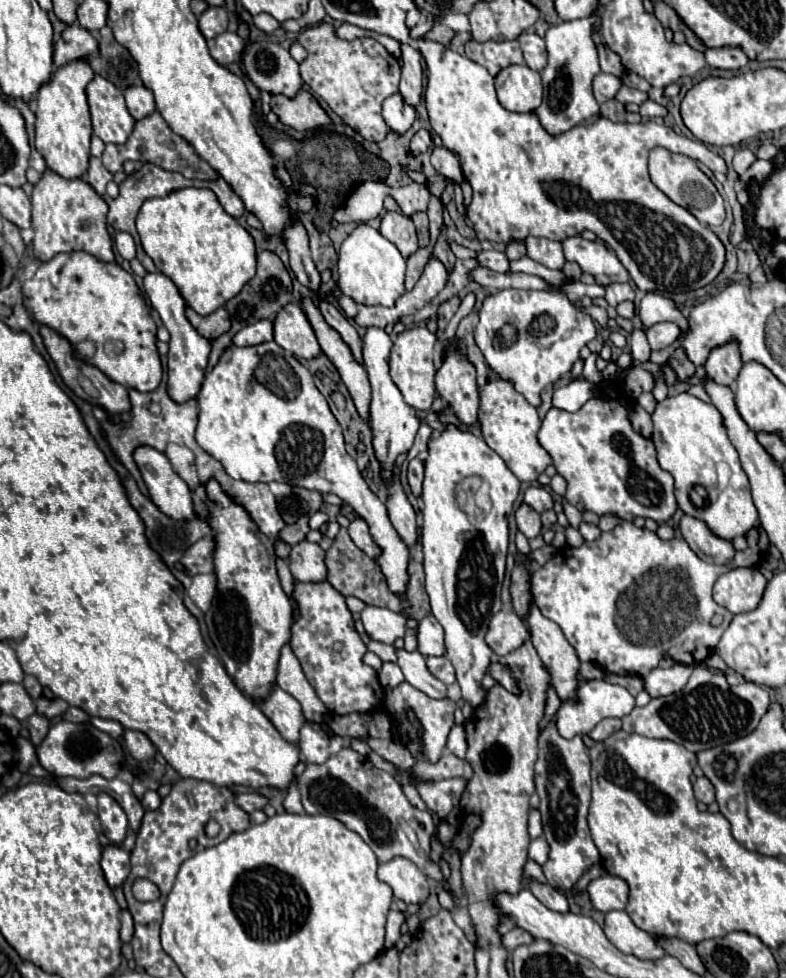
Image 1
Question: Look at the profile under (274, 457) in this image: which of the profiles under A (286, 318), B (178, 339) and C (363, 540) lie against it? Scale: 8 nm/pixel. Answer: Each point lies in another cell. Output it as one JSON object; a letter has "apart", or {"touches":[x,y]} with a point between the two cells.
{"A":{"touches":[286,349]},"B":{"touches":[201,384]},"C":{"touches":[370,534]}}

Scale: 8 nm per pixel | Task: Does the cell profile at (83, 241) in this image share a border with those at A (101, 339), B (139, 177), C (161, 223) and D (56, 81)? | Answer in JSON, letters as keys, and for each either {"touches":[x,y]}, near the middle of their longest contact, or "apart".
{"A":{"touches":[79,250]},"B":{"touches":[108,210]},"C":"apart","D":{"touches":[62,175]}}

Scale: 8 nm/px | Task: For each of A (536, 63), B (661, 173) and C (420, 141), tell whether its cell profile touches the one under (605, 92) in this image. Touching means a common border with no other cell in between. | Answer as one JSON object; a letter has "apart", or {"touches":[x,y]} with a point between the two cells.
{"A":"apart","B":"apart","C":"apart"}

